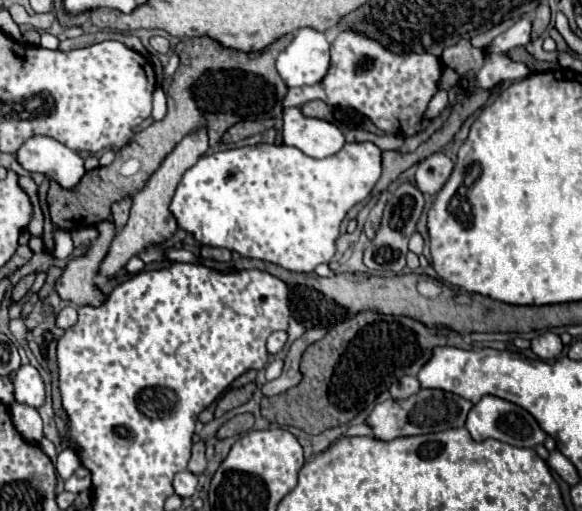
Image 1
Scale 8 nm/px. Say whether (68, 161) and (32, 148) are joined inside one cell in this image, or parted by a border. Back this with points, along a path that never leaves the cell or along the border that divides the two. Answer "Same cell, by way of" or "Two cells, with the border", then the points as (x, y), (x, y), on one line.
Same cell, by way of (48, 154)

